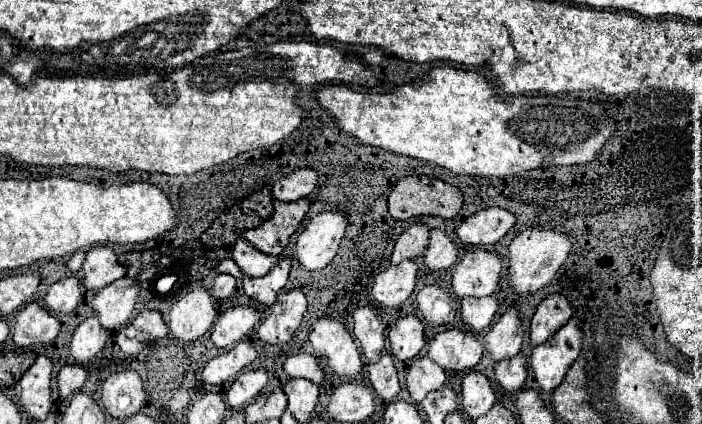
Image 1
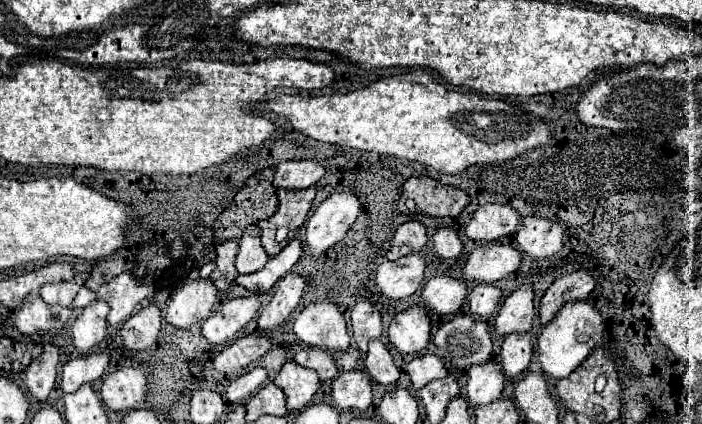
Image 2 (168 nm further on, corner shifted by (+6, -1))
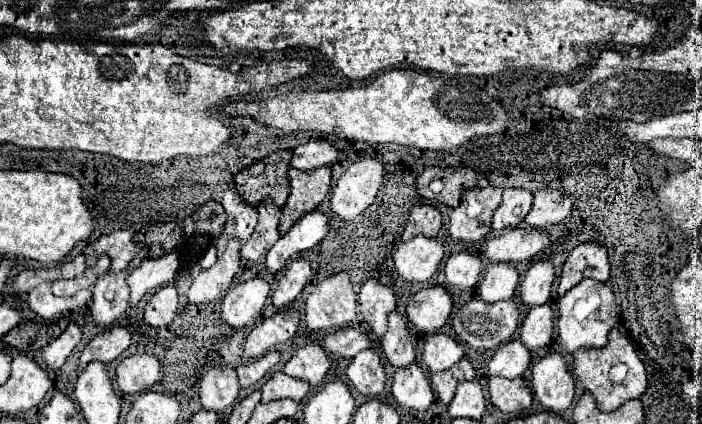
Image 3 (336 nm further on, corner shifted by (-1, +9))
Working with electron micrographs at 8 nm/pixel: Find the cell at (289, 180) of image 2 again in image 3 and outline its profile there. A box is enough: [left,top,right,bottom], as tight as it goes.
[291,142,337,172]

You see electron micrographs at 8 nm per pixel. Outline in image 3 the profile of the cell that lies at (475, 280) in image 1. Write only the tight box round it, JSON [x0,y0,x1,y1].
[485,228,549,262]

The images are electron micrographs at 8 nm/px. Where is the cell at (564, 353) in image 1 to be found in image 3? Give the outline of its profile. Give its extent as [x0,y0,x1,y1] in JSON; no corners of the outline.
[557,280,617,354]

